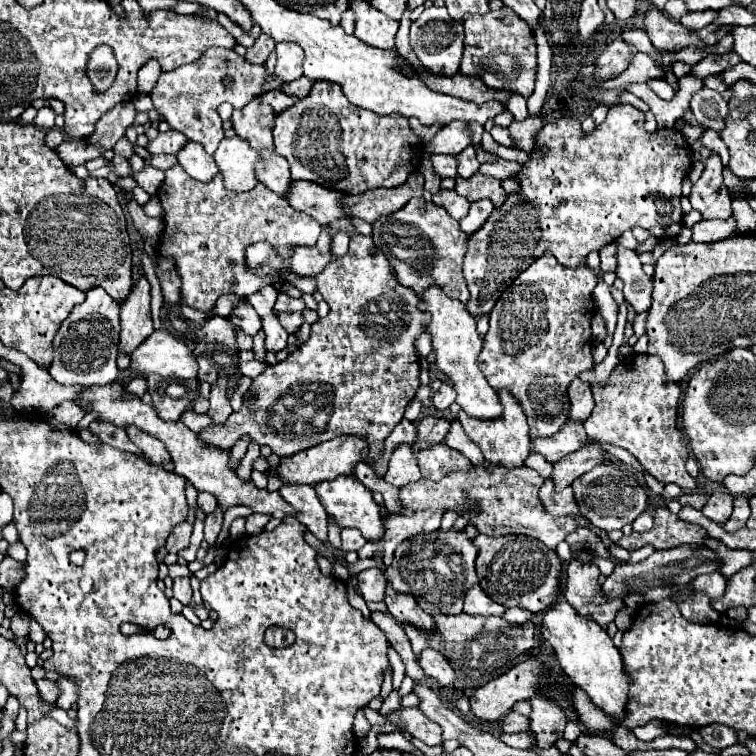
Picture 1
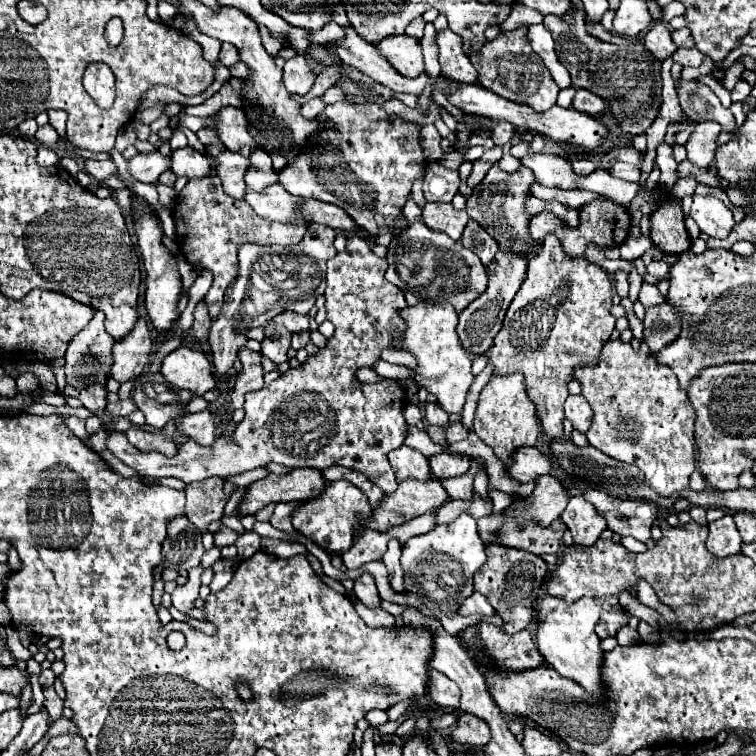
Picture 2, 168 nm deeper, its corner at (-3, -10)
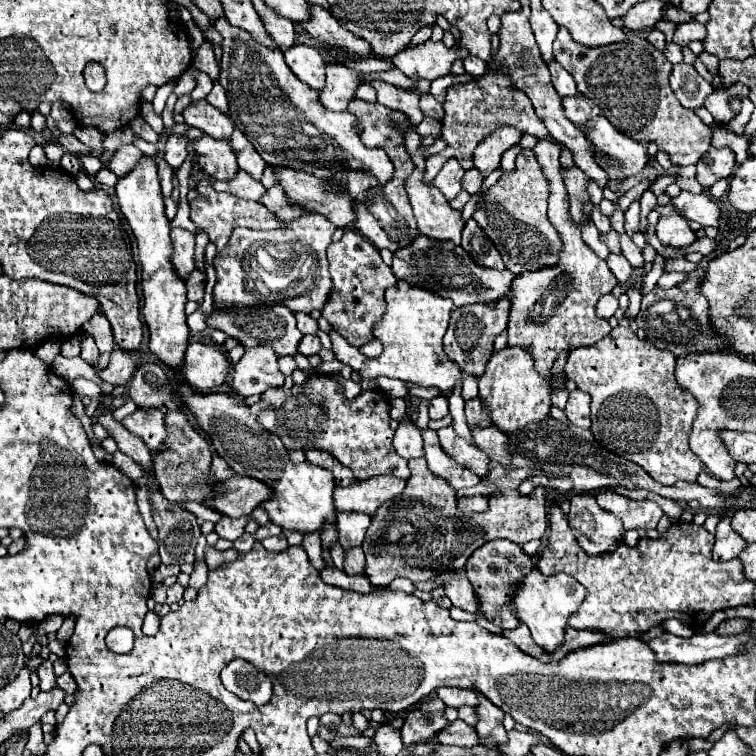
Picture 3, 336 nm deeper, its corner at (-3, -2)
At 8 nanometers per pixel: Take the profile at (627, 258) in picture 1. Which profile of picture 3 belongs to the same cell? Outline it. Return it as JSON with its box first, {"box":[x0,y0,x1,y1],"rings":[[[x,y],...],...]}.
{"box":[659,273,689,289],"rings":[[[665,273],[661,279],[659,279],[659,287],[661,289],[671,289],[671,287],[677,287],[677,285],[681,285],[683,281],[687,281],[689,279],[689,275],[687,273]]]}

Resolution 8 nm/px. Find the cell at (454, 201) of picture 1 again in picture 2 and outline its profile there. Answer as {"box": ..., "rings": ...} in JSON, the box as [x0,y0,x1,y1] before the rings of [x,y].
{"box":[423,203,469,239],"rings":[[[427,203],[423,207],[423,221],[427,223],[427,227],[437,229],[437,231],[445,231],[451,239],[461,239],[461,233],[469,221],[467,211],[461,209],[453,209],[451,203]]]}

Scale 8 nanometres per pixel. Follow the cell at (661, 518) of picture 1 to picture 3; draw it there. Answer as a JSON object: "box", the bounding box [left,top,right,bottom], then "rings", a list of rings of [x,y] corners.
{"box":[537,503,753,637],"rings":[[[557,503],[549,507],[549,529],[547,543],[537,553],[539,571],[545,575],[569,573],[587,589],[585,601],[567,621],[573,629],[595,627],[613,637],[629,637],[645,633],[671,617],[683,617],[697,627],[697,621],[703,625],[719,609],[753,605],[753,581],[745,579],[741,561],[715,563],[711,554],[715,536],[701,525],[677,521],[655,541],[641,539],[635,549],[621,543],[613,555],[595,557],[581,551]]]}

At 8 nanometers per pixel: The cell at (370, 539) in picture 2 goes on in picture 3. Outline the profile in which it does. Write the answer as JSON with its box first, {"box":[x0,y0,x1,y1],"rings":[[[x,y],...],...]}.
{"box":[335,513,369,549],"rings":[[[337,513],[335,515],[337,539],[343,549],[361,545],[367,527],[369,527],[369,515],[365,513]]]}

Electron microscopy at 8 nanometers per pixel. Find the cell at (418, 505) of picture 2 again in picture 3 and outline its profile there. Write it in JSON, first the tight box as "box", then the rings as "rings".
{"box":[333,475,405,515],"rings":[[[379,475],[347,487],[335,487],[333,503],[337,511],[361,511],[373,515],[379,505],[393,499],[405,489],[405,481],[393,475]]]}

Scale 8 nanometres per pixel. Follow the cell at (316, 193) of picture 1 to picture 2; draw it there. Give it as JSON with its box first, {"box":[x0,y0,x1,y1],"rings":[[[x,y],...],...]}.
{"box":[245,183,311,225],"rings":[[[279,183],[273,187],[267,187],[265,191],[247,191],[245,201],[257,211],[257,215],[281,223],[291,225],[309,225],[311,221],[305,219],[303,213],[303,197],[291,195],[281,187]]]}

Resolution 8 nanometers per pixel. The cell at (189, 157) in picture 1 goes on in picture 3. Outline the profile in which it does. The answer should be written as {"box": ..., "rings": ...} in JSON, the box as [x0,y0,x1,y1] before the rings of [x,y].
{"box":[165,135,187,169],"rings":[[[169,135],[165,143],[165,161],[171,165],[171,169],[179,169],[187,155],[187,139],[183,135]]]}

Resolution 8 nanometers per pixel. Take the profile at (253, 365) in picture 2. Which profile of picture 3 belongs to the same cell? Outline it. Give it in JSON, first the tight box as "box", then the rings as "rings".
{"box":[233,347,285,397],"rings":[[[253,347],[233,367],[233,389],[239,397],[261,395],[269,387],[283,387],[285,375],[277,365],[277,355],[271,347]]]}

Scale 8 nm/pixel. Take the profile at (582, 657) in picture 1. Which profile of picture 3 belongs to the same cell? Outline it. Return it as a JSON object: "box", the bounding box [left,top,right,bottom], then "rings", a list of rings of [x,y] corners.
{"box":[511,569,585,653],"rings":[[[533,569],[517,583],[517,589],[511,597],[511,609],[517,615],[517,619],[529,627],[533,641],[545,651],[553,653],[563,639],[569,615],[577,611],[577,607],[583,603],[585,593],[585,587],[581,587],[575,581],[575,577],[567,573],[543,575],[539,569]]]}

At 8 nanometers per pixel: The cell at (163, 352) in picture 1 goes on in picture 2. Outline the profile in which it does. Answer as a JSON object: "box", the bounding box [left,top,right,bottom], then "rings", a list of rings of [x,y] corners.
{"box":[161,345,215,395],"rings":[[[187,345],[177,347],[163,359],[161,375],[173,387],[189,389],[195,395],[203,395],[215,387],[213,367],[207,355],[201,351],[193,351]]]}

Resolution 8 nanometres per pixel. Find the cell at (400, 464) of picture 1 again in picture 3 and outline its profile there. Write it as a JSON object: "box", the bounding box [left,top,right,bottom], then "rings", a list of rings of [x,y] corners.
{"box":[393,421,423,459],"rings":[[[401,421],[395,437],[393,437],[393,447],[395,451],[403,457],[403,459],[411,459],[411,457],[423,457],[423,435],[417,429],[417,425],[413,421]]]}

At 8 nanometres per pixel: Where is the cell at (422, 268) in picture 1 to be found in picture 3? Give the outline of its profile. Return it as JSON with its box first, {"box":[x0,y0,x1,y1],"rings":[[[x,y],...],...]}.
{"box":[391,235,515,307],"rings":[[[419,235],[413,241],[413,245],[405,247],[401,255],[393,255],[391,269],[397,279],[409,281],[411,285],[425,287],[427,291],[433,291],[445,299],[451,299],[455,307],[465,307],[473,303],[491,305],[503,297],[511,299],[511,283],[515,279],[515,275],[507,269],[505,271],[485,271],[483,267],[477,267],[475,263],[465,265],[455,255],[453,243],[437,243],[435,239],[425,239],[423,235]]]}

